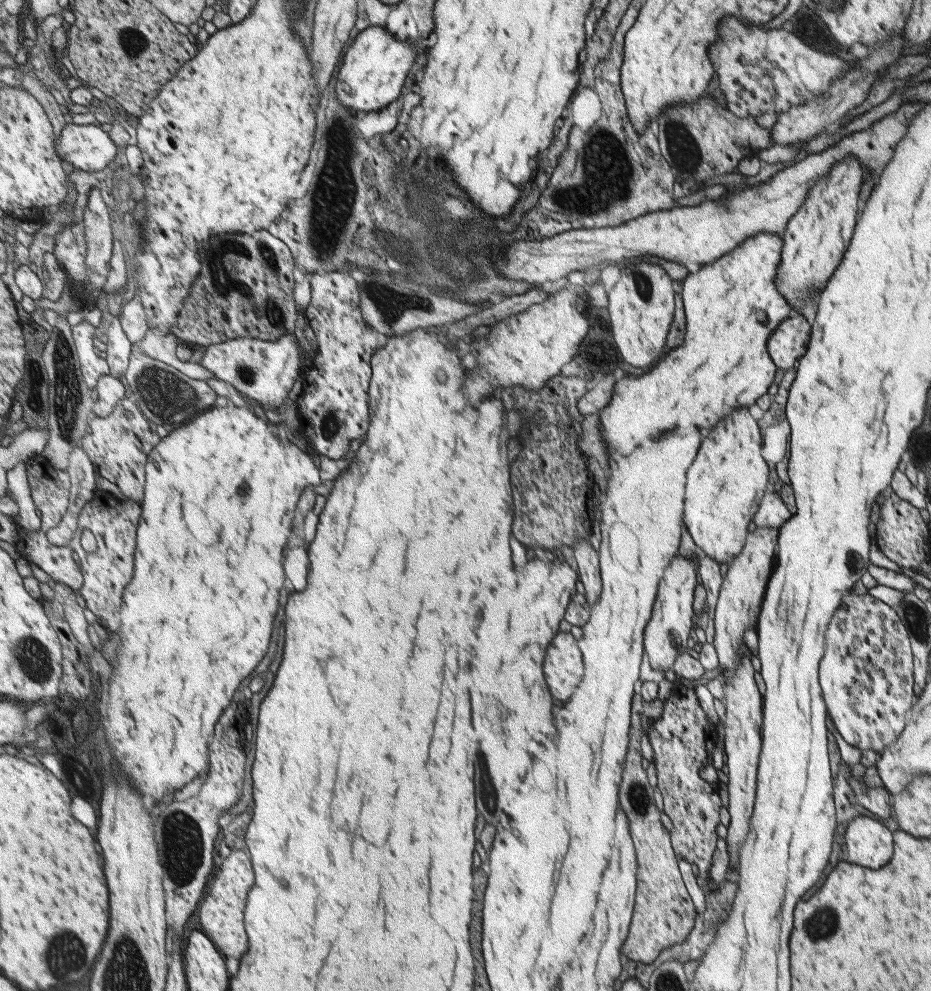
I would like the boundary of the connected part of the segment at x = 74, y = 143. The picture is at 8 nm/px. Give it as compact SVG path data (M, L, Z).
M69 123L63 129L56 149L60 158L74 168L100 172L112 167L118 146L112 135L99 126Z

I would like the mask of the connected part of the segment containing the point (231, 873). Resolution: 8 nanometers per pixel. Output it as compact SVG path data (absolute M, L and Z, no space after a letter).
M243 850L231 852L229 858L225 858L223 866L219 865L221 872L215 874L215 880L210 883L209 894L199 908L201 928L212 938L222 953L227 957L243 958L243 954L249 950L249 938L245 932L245 908L247 908L247 896L255 886L255 870L251 864L251 858Z

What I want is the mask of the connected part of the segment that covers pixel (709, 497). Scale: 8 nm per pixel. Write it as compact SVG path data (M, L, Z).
M734 408L735 412L733 414L728 414L725 418L720 418L719 422L709 431L703 431L703 439L700 444L700 448L697 451L697 456L693 460L693 464L687 468L687 476L685 476L685 486L684 486L684 499L683 499L683 524L685 524L686 533L691 537L691 540L701 550L703 555L707 555L712 558L715 563L726 563L729 564L731 561L742 551L743 545L748 537L747 526L749 522L755 519L757 510L760 508L760 501L764 498L764 492L771 485L768 480L768 465L764 461L762 453L762 441L761 429L747 409L745 408Z

